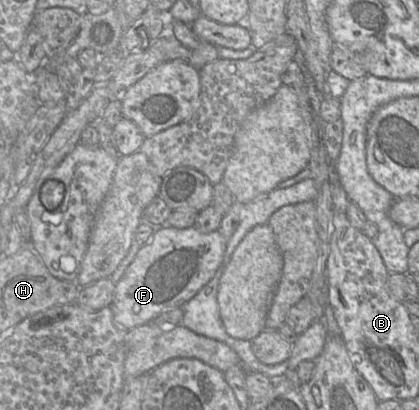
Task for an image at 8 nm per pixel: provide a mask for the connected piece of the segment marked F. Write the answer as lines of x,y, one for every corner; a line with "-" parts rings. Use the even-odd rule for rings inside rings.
164,225
156,228
149,242
140,248
122,278
115,285
111,304
114,321
125,330
130,330
153,322
166,309
181,307
214,276
223,261
227,243
228,241
225,241
218,230
205,234
201,233
195,226
178,229

